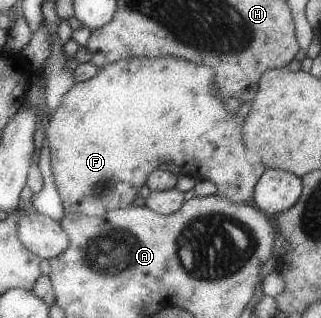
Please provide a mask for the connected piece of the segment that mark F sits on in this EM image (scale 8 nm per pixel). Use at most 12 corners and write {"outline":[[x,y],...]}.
{"outline":[[132,57],[44,124],[63,211],[125,209],[159,161],[253,203],[214,69]]}

